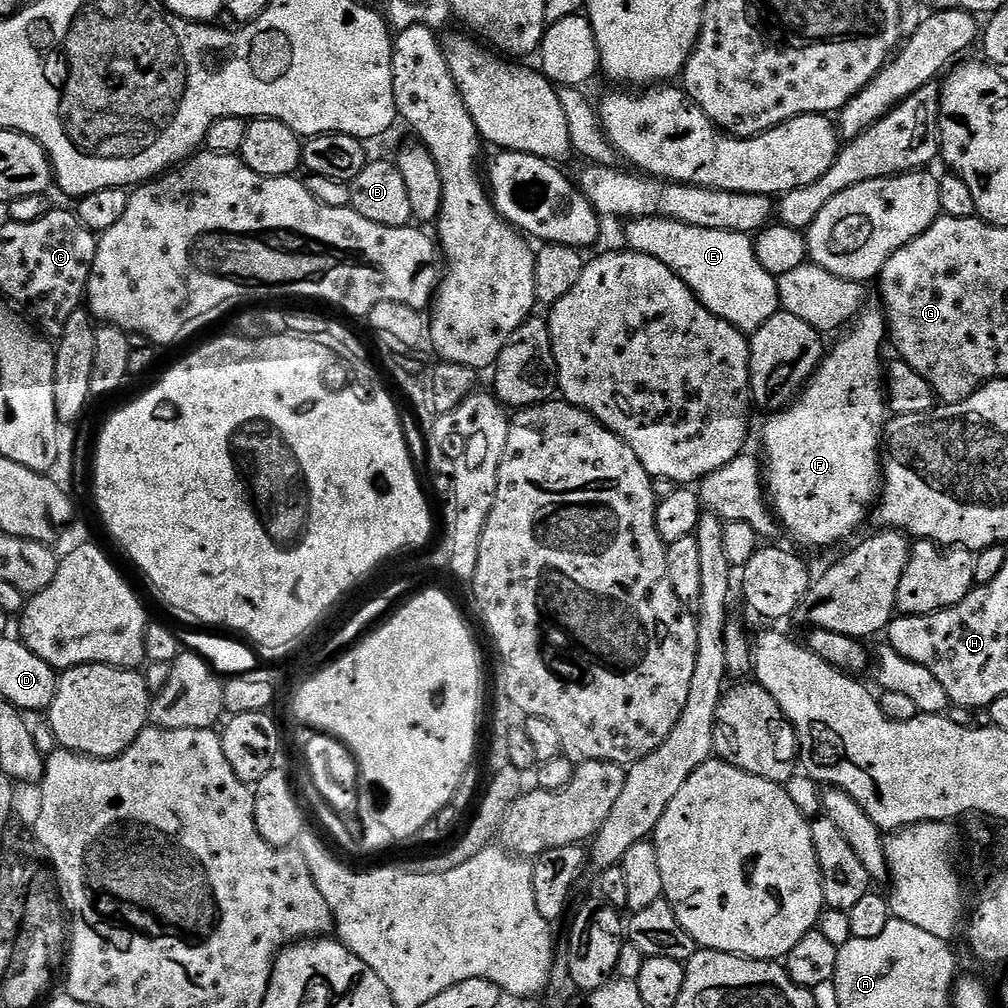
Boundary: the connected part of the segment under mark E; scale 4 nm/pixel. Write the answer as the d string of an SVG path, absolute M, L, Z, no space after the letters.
M634 220L627 225L624 236L628 239L627 247L633 252L641 252L647 256L658 258L718 318L730 322L740 332L751 334L757 332L770 318L774 318L776 312L781 311L780 299L778 298L777 277L770 275L762 266L756 257L756 245L753 237L746 232L727 232L726 230L702 230L698 226L686 226L677 220Z

